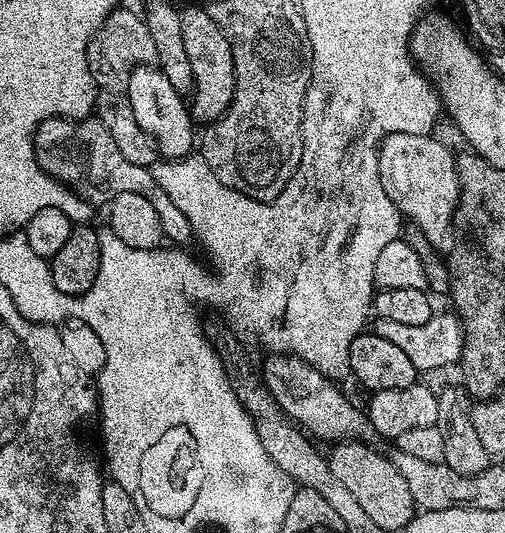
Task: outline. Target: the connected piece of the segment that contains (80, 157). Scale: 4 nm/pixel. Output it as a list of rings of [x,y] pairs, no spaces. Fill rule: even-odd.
[[[90,116],[74,121],[72,125],[64,118],[50,118],[48,122],[40,122],[37,131],[33,134],[31,143],[39,168],[56,182],[62,182],[65,187],[72,190],[74,194],[78,194],[82,200],[90,204],[102,202],[108,204],[112,202],[115,196],[123,196],[123,192],[135,192],[139,196],[147,196],[147,200],[151,200],[151,204],[155,204],[155,212],[159,212],[159,220],[165,229],[165,238],[173,241],[173,244],[185,244],[181,242],[193,242],[195,235],[191,224],[187,220],[187,216],[183,216],[183,212],[179,212],[179,208],[175,208],[175,200],[171,200],[171,196],[167,196],[167,192],[163,192],[163,188],[159,184],[155,184],[155,180],[151,176],[148,166],[140,166],[139,164],[131,164],[131,160],[123,157],[123,152],[119,152],[115,140],[111,140],[111,132],[107,132],[107,128],[103,128],[103,124],[96,116]]]

